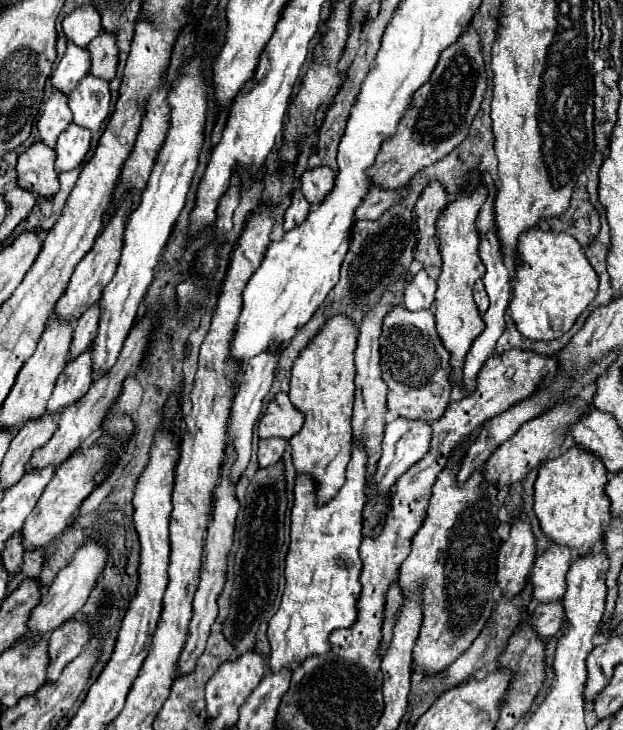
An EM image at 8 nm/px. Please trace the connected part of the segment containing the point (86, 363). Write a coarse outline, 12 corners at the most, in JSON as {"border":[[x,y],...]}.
{"border":[[91,349],[59,375],[47,413],[73,405],[91,387]]}

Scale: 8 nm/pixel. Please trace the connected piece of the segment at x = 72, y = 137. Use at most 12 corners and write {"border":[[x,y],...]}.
{"border":[[71,123],[55,145],[57,171],[81,167],[91,133]]}

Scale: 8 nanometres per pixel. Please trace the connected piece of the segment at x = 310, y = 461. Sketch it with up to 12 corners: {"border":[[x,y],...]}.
{"border":[[327,319],[291,367],[293,465],[345,483],[359,329]]}

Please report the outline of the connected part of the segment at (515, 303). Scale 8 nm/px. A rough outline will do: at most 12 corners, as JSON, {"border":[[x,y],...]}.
{"border":[[519,235],[509,315],[559,339],[597,295],[571,235]]}

